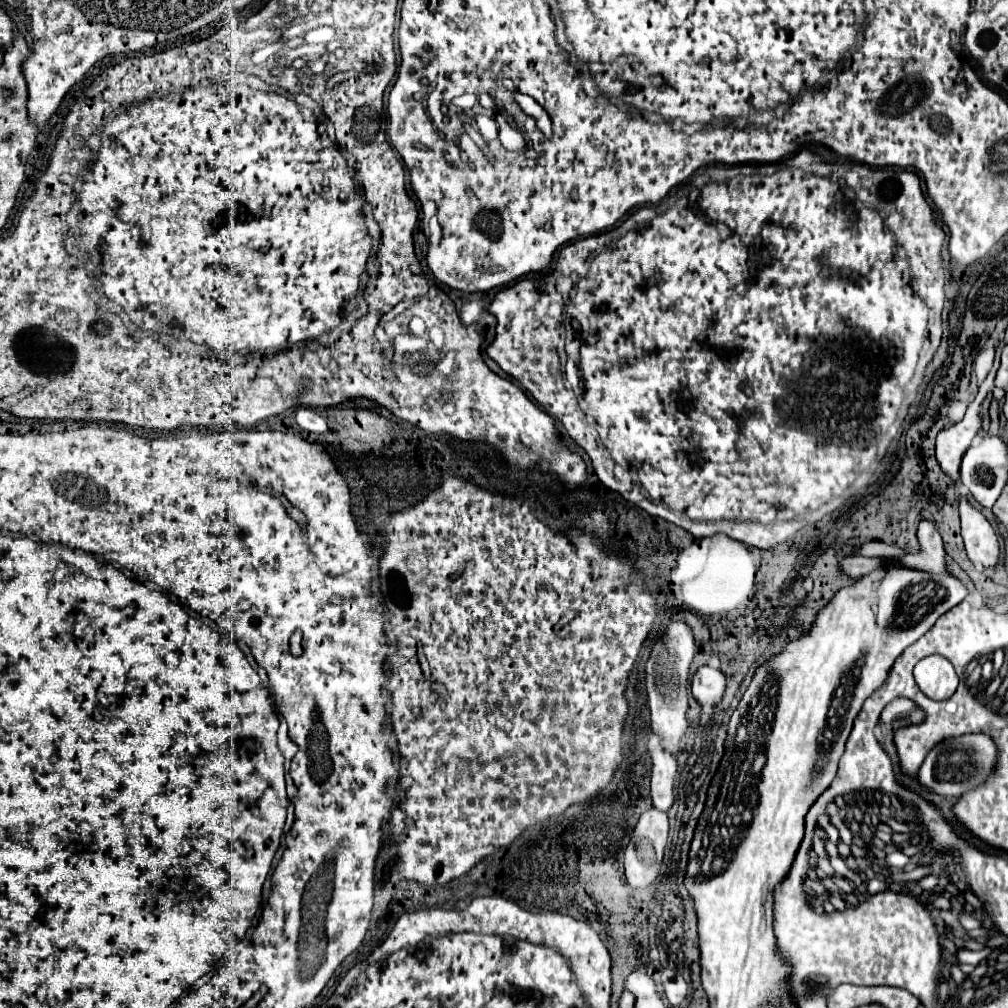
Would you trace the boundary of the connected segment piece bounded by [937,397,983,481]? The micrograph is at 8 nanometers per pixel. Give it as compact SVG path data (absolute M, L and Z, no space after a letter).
M977 397L965 417L959 423L953 423L949 427L945 427L939 435L937 435L937 461L943 467L945 473L949 473L955 481L959 481L959 463L963 453L969 449L971 439L975 437L975 433L981 427L981 419L979 419L979 407L983 397Z

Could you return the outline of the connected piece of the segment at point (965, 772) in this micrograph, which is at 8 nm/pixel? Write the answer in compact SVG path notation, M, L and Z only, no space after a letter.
M961 735L961 737L951 737L947 741L941 741L935 751L927 755L927 759L921 765L919 771L919 783L943 797L953 797L957 799L963 795L967 789L973 789L975 785L983 783L995 765L995 743L987 735Z

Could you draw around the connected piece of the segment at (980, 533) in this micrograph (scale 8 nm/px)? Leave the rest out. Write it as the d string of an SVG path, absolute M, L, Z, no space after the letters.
M961 497L961 535L965 539L967 555L973 563L983 567L993 567L999 559L999 541L991 523L983 517L981 511L973 509L967 503L967 497Z

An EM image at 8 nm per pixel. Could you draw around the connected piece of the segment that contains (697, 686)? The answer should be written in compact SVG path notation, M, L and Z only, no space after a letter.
M703 665L691 679L691 691L701 705L717 705L725 693L725 675L719 669Z

